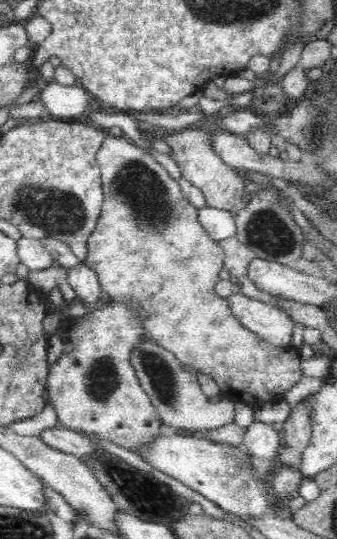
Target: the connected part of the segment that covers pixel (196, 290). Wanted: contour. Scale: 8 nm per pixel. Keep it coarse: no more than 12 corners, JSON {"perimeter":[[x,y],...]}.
{"perimeter":[[107,135],[83,262],[151,340],[233,403],[302,379],[299,351],[214,292],[225,255],[140,143]]}

